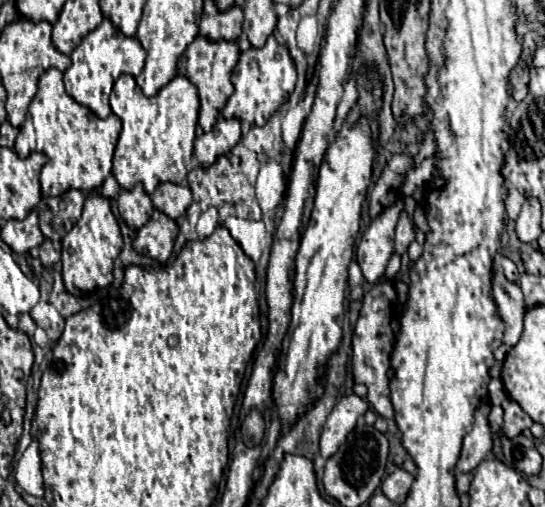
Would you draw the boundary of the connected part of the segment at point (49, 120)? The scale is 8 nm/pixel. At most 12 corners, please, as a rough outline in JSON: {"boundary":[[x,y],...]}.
{"boundary":[[40,75],[16,153],[44,153],[42,195],[98,189],[122,131]]}

